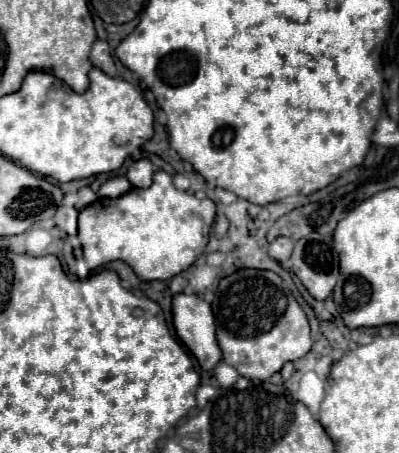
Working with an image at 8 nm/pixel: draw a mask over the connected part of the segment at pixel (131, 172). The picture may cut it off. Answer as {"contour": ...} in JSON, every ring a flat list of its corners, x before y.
{"contour":[[140,159,140,161,134,161,130,167,128,167,128,181,134,185,134,187,150,187,152,185,152,175,154,175,154,165,148,161,148,159]]}

